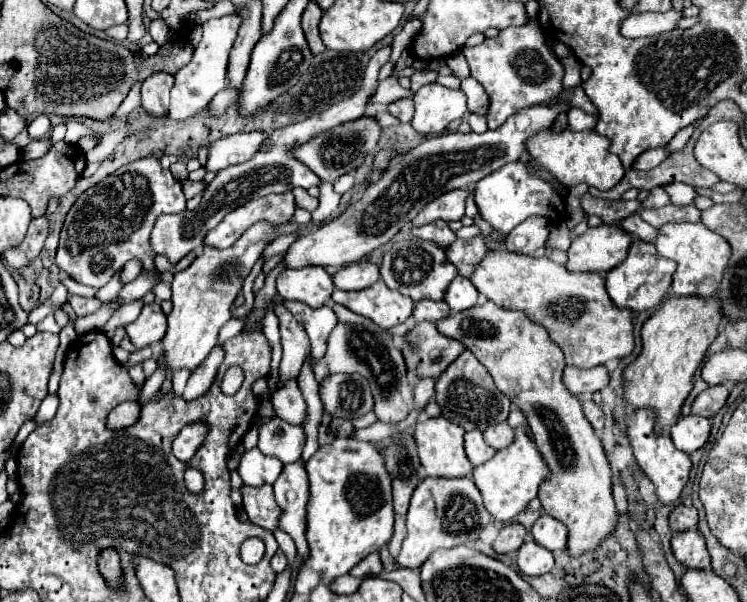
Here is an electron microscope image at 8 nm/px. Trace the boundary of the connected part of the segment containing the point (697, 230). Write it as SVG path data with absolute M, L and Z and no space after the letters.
M665 223L665 227L657 231L653 245L657 247L659 255L677 261L677 271L673 275L675 295L713 295L723 279L723 271L731 257L729 243L715 231L707 229L703 223Z

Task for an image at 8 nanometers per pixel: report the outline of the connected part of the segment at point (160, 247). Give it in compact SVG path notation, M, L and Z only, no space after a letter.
M389 45L377 49L377 53L371 57L371 61L367 65L363 87L351 99L345 99L345 101L337 103L337 105L329 107L327 111L323 111L319 115L311 115L309 119L305 119L301 123L293 123L293 125L283 127L279 131L265 131L267 139L261 145L261 151L257 151L257 155L253 159L249 159L249 163L239 163L235 167L225 167L225 169L217 171L217 177L207 185L207 189L203 193L203 199L201 199L201 203L199 203L199 207L195 211L185 209L185 211L177 213L177 215L161 215L161 217L157 217L157 223L155 223L153 233L151 233L153 251L157 255L167 255L171 259L171 263L177 263L187 253L191 253L197 247L201 247L205 235L229 211L245 205L247 201L257 199L257 197L265 197L265 195L273 195L273 193L285 193L285 191L291 191L293 187L309 189L313 185L319 185L321 179L317 175L313 175L313 171L309 171L309 167L305 167L299 159L295 159L293 151L301 143L307 143L309 139L313 139L313 137L317 137L317 135L321 135L325 131L331 131L333 127L337 127L341 123L347 123L347 121L363 117L363 113L367 109L367 103L369 103L369 97L371 97L371 93L375 91L375 85L377 85L377 73L379 73L381 65L385 65L389 61L389 55L391 55Z

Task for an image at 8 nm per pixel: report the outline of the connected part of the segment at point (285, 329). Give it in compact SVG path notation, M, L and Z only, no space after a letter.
M275 299L273 311L279 319L279 329L281 329L281 343L283 343L281 383L285 383L287 379L297 379L303 361L309 353L309 337L305 335L305 329L293 319L293 315L285 311L283 301Z

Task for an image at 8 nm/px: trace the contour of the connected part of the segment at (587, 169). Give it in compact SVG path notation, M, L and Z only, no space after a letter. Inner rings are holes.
M545 129L531 135L525 149L539 167L549 171L559 183L567 187L587 183L589 187L607 191L615 187L625 175L625 169L621 161L617 159L617 155L609 153L609 139L603 135L597 135L597 131L563 129L561 133L555 133L553 129Z

